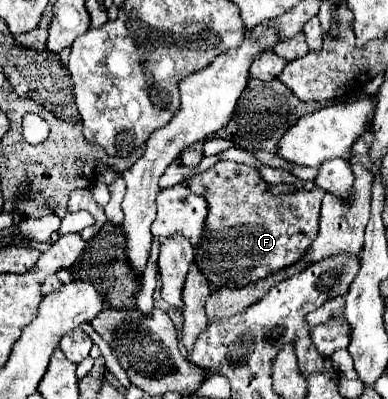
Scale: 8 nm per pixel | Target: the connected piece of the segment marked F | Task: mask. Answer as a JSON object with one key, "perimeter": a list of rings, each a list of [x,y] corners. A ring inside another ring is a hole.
{"perimeter":[[[218,161],[204,173],[196,173],[188,179],[188,189],[192,193],[198,193],[208,203],[208,215],[206,215],[206,233],[202,235],[202,245],[198,245],[194,263],[198,265],[200,273],[208,279],[210,287],[244,287],[254,281],[266,279],[268,275],[292,265],[298,261],[304,251],[310,247],[318,233],[318,221],[320,221],[320,201],[326,191],[323,189],[300,189],[290,195],[270,195],[266,191],[266,183],[260,179],[260,175],[244,163],[234,161]]]}

